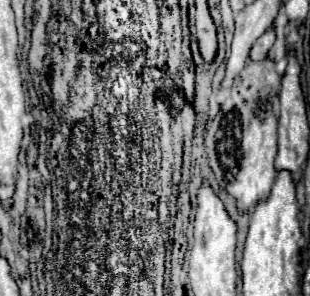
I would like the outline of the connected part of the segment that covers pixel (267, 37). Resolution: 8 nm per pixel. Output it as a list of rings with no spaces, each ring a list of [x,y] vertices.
[[[270,27],[262,37],[258,37],[258,41],[252,45],[252,49],[250,49],[250,59],[252,61],[264,61],[266,59],[266,55],[268,55],[268,51],[270,51],[270,47],[274,45],[274,41],[276,41],[276,31],[274,31],[274,27]]]

